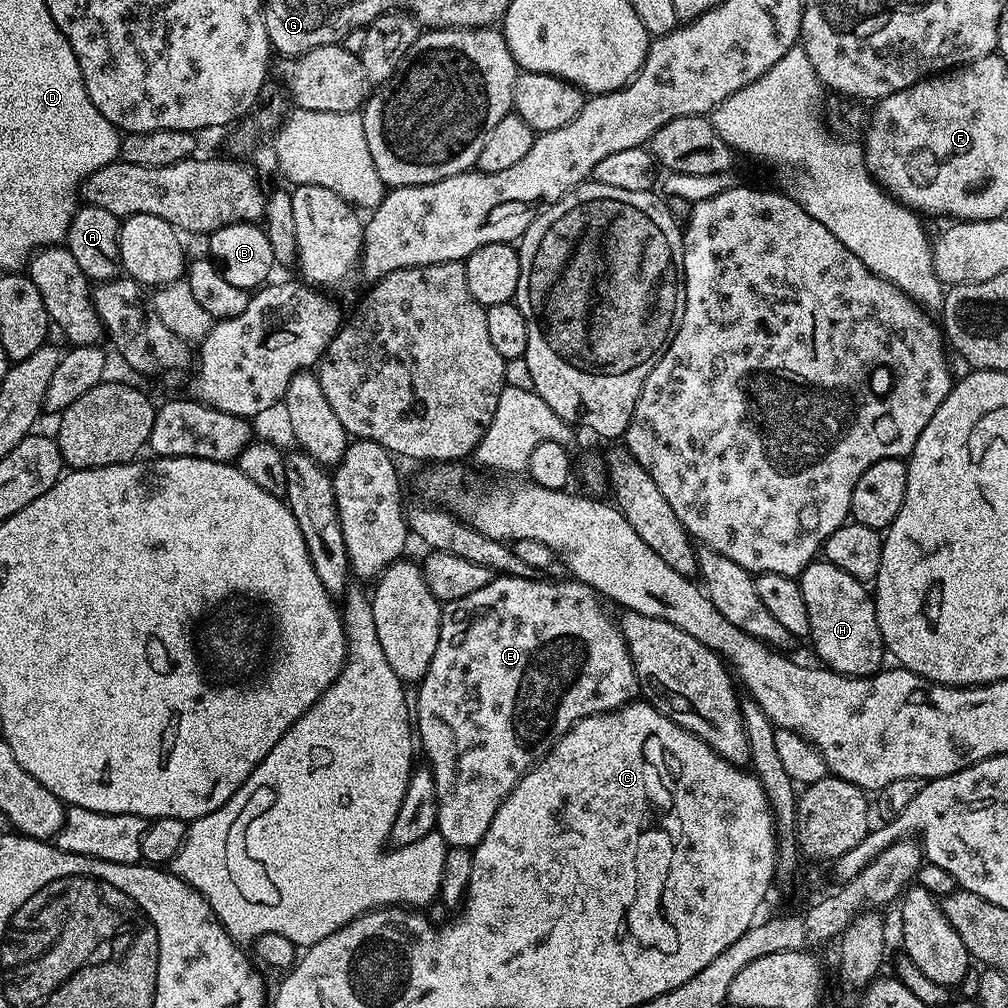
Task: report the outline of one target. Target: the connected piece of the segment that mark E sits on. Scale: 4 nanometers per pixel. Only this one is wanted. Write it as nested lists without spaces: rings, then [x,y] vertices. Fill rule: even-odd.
[[[497,575],[489,584],[482,586],[482,590],[466,594],[466,598],[449,600],[441,607],[438,650],[434,650],[434,658],[430,658],[430,666],[424,679],[419,681],[420,693],[414,696],[414,728],[418,733],[419,747],[421,744],[428,755],[427,767],[431,768],[434,774],[438,798],[436,831],[440,833],[449,849],[475,849],[476,845],[482,842],[486,830],[490,830],[490,822],[494,822],[494,814],[498,814],[498,806],[502,806],[510,790],[514,790],[514,786],[531,770],[532,765],[546,755],[578,721],[599,712],[612,712],[615,708],[621,708],[623,704],[631,704],[637,699],[636,692],[641,691],[632,655],[626,646],[624,636],[620,633],[619,623],[604,613],[605,605],[590,585],[575,578],[567,579],[535,580]]]

